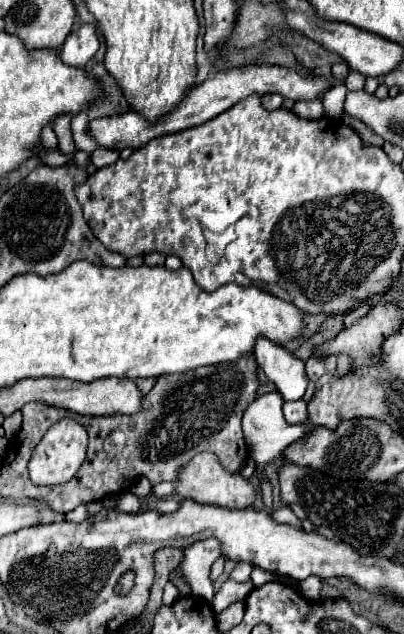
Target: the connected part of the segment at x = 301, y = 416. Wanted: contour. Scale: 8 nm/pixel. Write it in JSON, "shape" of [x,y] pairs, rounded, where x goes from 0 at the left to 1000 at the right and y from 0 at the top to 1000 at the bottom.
{"shape":[[[745,628],[745,631],[730,631],[730,634],[705,634],[700,637],[700,656],[705,662],[715,662],[720,669],[765,669],[765,659],[760,659],[760,634]]]}

